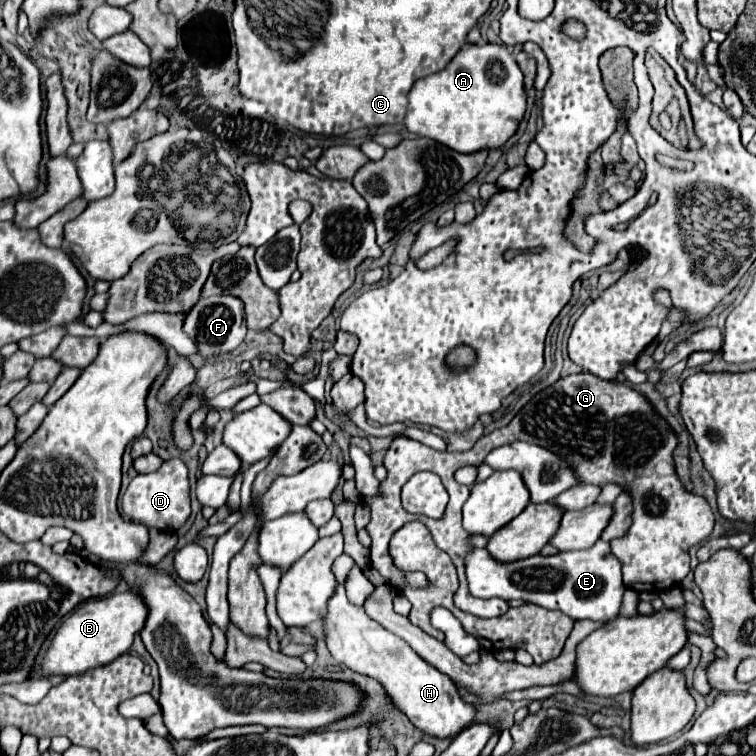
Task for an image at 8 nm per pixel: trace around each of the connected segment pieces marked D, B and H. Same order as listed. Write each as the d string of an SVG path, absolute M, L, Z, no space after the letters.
M175 458L175 460L163 462L157 472L135 476L131 480L129 488L123 494L123 512L135 524L155 526L155 528L159 528L163 532L179 530L185 524L185 520L189 518L189 514L191 514L187 466L179 458Z
M133 588L113 592L105 598L83 602L71 614L65 616L63 626L59 626L57 634L53 636L53 642L43 660L45 674L73 676L85 672L87 668L97 668L113 662L131 648L133 638L137 632L141 632L145 620L147 620L147 604L143 602L143 596Z
M344 583L335 588L331 602L327 602L327 618L323 620L323 630L331 656L353 672L365 674L383 684L393 704L421 732L437 738L447 738L459 734L473 722L475 708L461 700L451 678L435 670L435 666L429 662L423 662L423 658L419 658L415 650L403 642L403 638L395 638L395 634L369 618L361 606L351 604L347 600Z

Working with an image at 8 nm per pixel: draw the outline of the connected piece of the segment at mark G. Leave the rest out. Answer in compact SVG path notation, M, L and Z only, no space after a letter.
M571 374L559 378L555 384L537 392L517 416L499 430L481 436L479 442L467 452L437 452L417 440L395 438L385 454L387 478L379 486L379 496L363 498L371 508L371 520L366 526L373 542L370 547L370 562L385 578L395 584L409 582L413 586L425 586L423 576L401 576L395 570L389 556L389 538L407 522L421 520L411 516L401 504L403 484L419 470L435 472L443 478L443 486L449 492L449 506L445 518L438 520L422 517L435 544L447 552L457 566L461 586L455 592L455 606L475 614L479 618L495 618L509 610L505 600L481 600L473 598L467 590L465 578L465 556L473 550L469 544L471 534L461 526L461 506L469 498L469 490L461 490L461 484L455 482L453 474L461 466L481 466L483 458L497 446L523 440L537 446L543 446L561 458L565 458L573 470L579 474L583 484L603 486L607 482L617 482L631 492L633 498L633 524L623 538L611 540L611 550L623 566L623 582L635 592L663 592L689 574L689 548L697 542L709 538L713 530L713 512L709 502L703 496L691 494L683 488L673 462L673 450L679 444L673 428L655 412L649 398L625 384L607 382L593 374Z

